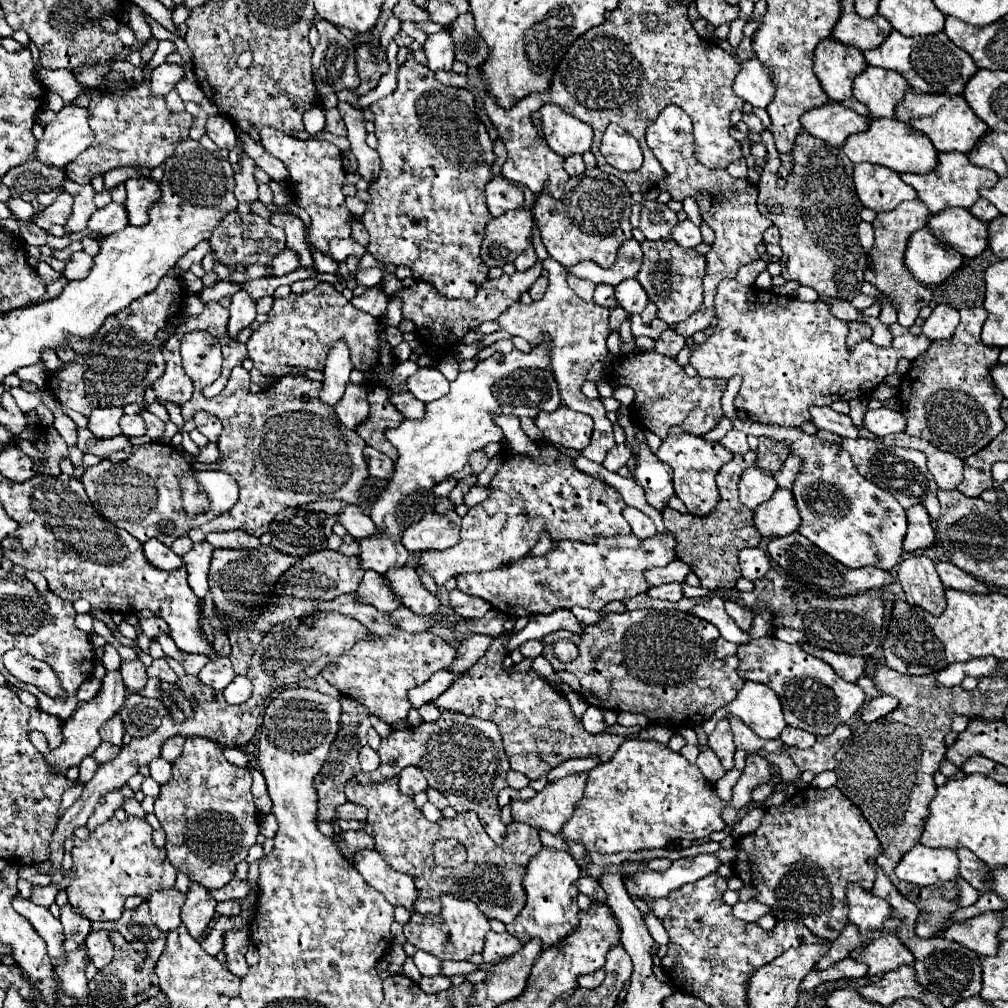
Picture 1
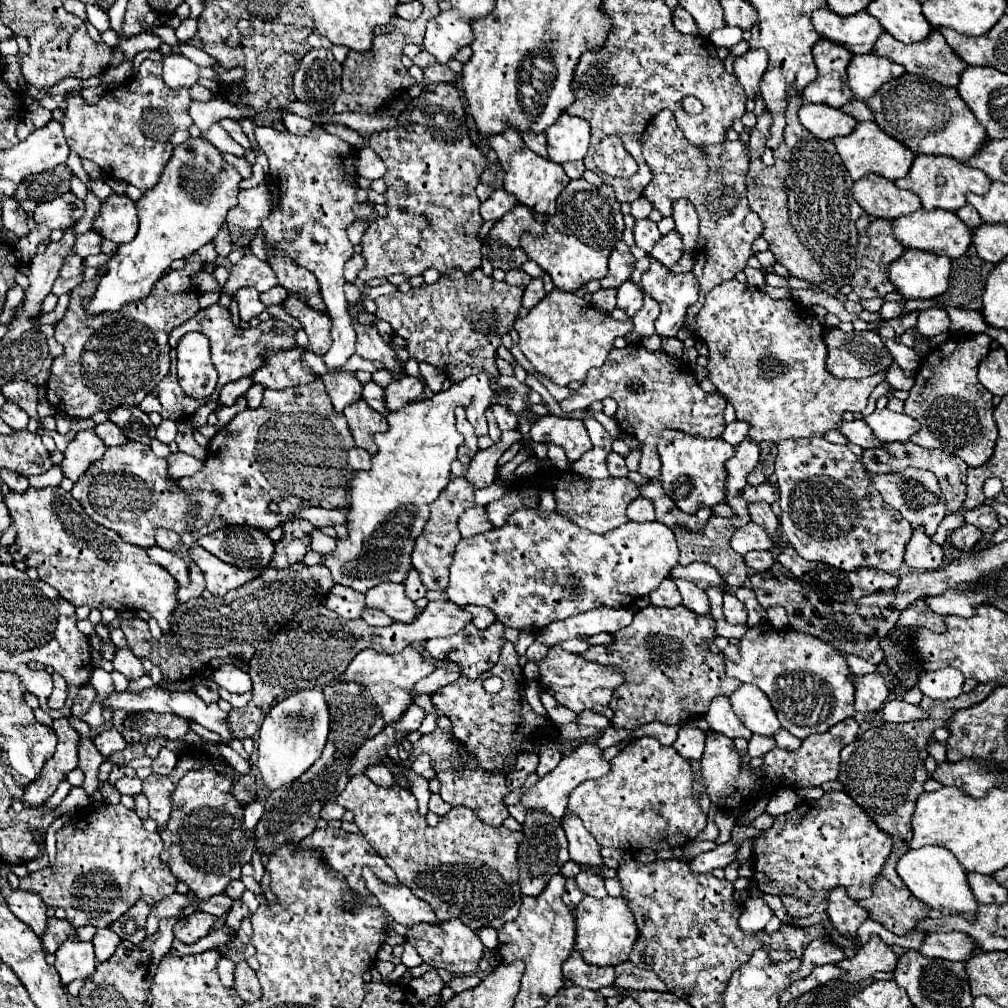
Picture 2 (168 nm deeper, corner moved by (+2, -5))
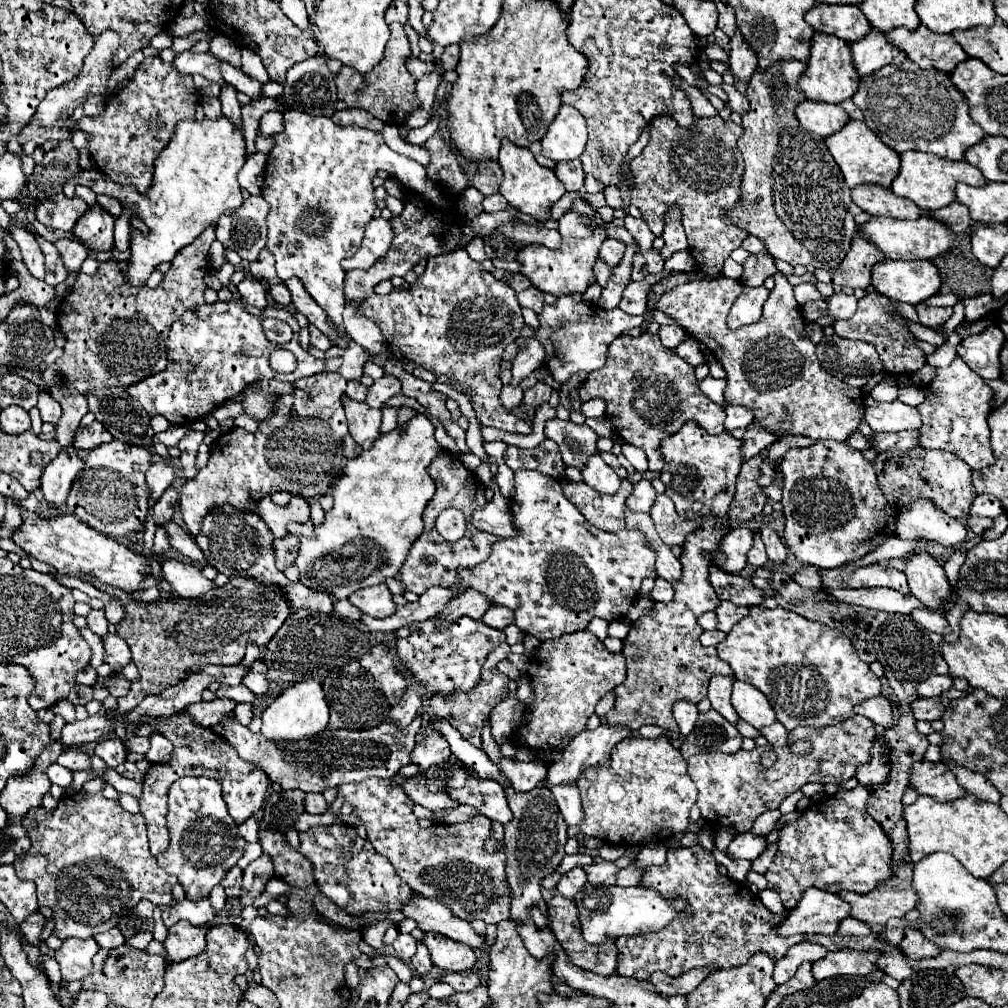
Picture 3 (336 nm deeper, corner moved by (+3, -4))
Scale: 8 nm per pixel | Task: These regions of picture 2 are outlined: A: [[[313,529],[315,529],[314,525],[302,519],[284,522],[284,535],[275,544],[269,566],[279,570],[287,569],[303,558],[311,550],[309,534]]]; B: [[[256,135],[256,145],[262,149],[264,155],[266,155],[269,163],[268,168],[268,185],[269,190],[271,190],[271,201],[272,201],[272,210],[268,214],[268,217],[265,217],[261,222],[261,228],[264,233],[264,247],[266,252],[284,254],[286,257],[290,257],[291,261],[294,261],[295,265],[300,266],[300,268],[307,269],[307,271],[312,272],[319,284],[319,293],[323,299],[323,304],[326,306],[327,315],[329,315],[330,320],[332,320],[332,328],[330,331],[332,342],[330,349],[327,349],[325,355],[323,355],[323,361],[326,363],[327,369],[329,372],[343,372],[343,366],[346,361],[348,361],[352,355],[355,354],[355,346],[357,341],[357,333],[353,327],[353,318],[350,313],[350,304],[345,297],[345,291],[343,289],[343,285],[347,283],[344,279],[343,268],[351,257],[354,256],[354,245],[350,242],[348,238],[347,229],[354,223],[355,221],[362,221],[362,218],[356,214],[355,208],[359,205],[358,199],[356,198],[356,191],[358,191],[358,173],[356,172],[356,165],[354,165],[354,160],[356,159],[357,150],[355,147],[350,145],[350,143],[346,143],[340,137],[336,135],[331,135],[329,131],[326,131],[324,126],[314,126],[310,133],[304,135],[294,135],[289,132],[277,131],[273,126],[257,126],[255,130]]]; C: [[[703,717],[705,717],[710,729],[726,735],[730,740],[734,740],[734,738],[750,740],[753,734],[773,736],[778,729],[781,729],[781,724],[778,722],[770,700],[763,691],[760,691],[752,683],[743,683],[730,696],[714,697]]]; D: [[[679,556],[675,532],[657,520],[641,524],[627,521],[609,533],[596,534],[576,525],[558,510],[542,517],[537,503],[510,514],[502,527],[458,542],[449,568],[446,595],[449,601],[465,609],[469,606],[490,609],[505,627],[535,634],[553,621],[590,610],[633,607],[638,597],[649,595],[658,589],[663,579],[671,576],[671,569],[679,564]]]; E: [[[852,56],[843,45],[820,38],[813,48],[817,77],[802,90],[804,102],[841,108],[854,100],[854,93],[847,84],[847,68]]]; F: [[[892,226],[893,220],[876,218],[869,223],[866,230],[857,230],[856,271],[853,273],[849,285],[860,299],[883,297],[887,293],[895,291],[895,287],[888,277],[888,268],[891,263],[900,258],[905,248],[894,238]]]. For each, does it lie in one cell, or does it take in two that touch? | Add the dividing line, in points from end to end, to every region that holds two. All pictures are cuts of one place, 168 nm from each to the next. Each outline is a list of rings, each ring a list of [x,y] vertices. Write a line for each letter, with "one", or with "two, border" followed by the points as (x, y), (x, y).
A: one
B: one
C: two, border (729, 696), (733, 712), (752, 734)
D: one
E: one
F: one

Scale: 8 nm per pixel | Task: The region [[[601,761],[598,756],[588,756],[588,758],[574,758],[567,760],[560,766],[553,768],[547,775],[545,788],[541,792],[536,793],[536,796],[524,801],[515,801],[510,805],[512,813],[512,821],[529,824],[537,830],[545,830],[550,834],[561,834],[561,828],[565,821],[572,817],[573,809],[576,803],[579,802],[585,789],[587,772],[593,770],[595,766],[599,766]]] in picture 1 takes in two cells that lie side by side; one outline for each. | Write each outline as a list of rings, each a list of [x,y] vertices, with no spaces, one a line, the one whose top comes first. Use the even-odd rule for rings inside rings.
[[[588,756],[588,758],[574,758],[567,760],[560,766],[553,768],[547,775],[549,783],[561,780],[569,775],[579,775],[580,773],[587,773],[593,770],[595,766],[599,766],[601,761],[598,756]]]
[[[587,773],[579,775],[569,775],[553,783],[546,783],[545,788],[541,792],[536,793],[536,796],[524,801],[515,801],[510,805],[512,813],[512,821],[529,824],[537,830],[545,830],[550,834],[561,834],[561,828],[565,821],[572,817],[573,809],[576,803],[579,802],[585,789]]]

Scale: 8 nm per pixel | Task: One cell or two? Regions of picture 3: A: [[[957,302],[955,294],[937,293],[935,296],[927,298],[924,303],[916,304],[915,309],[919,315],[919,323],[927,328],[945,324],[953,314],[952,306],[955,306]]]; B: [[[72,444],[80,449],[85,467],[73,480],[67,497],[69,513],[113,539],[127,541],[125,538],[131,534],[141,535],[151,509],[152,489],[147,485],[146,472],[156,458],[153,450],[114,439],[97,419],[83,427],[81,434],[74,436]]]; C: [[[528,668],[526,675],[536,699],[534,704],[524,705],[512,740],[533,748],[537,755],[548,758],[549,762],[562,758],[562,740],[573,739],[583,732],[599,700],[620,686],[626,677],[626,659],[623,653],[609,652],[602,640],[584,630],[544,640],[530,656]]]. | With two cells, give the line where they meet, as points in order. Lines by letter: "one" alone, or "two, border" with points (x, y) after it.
A: two, border (924, 303), (927, 305), (951, 307)
B: two, border (113, 439), (90, 449), (80, 450)
C: one

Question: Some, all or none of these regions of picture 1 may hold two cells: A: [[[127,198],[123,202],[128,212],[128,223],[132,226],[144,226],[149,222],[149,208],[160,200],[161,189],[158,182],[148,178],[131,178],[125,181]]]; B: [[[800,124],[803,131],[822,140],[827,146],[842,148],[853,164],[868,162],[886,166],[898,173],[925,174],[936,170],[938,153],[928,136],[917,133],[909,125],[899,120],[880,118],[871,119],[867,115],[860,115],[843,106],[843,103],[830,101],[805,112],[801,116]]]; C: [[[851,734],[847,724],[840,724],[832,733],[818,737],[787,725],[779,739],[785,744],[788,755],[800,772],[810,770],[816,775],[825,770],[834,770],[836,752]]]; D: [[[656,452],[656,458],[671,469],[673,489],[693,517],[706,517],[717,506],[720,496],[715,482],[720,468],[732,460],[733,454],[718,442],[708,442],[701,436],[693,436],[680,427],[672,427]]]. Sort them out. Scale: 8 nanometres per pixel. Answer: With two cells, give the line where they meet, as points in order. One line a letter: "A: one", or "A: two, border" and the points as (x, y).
A: one
B: two, border (871, 119), (868, 127), (863, 131), (853, 133), (844, 142), (843, 147)
C: two, border (817, 737), (815, 742), (808, 747), (788, 746), (786, 748)
D: one

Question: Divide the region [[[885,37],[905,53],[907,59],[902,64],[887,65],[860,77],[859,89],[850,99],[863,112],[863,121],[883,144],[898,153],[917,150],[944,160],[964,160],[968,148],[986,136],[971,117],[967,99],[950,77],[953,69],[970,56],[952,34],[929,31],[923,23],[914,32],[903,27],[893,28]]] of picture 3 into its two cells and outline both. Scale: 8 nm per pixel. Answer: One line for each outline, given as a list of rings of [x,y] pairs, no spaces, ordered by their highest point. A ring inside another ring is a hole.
[[[923,23],[914,32],[903,27],[893,28],[885,33],[885,37],[922,69],[934,69],[950,75],[959,63],[970,58],[952,34],[929,31]]]
[[[908,59],[860,77],[859,89],[850,99],[863,112],[863,121],[869,129],[898,153],[917,150],[944,160],[961,161],[968,148],[986,136],[971,117],[967,99],[949,74],[919,68]]]

